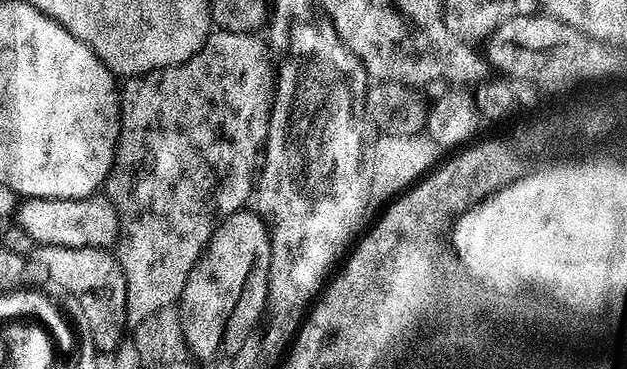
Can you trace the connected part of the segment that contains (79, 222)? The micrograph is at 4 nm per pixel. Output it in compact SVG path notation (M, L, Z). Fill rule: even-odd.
M96 193L84 199L29 199L17 207L17 226L43 247L114 248L119 235L119 219L106 194Z

